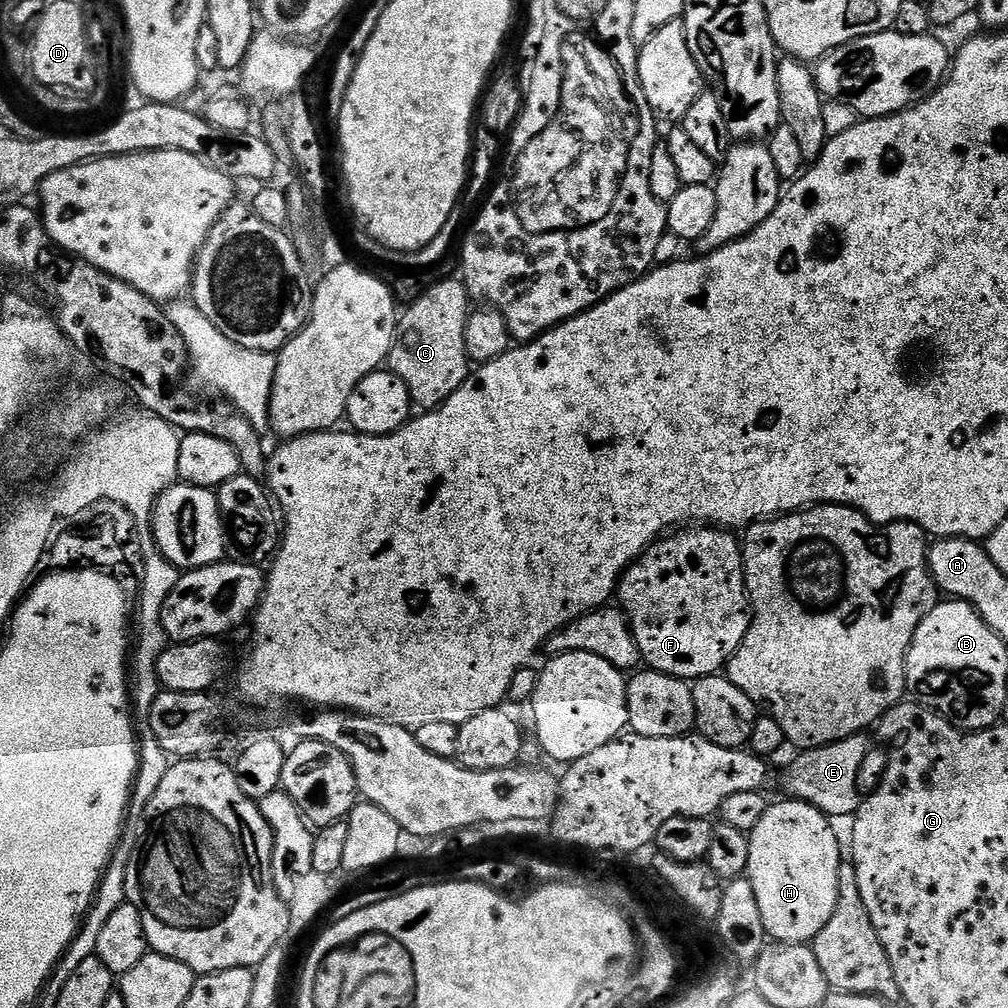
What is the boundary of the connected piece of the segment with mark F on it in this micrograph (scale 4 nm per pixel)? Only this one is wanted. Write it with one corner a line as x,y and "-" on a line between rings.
692,526
687,530
676,530
652,544
624,572
624,577
618,585
618,604
624,615
628,617
628,624
632,627
632,633
638,642
638,650
640,651
643,663
651,671
661,672
667,676
678,676
680,679
689,682
695,682
701,676
717,675
727,665
729,658
736,653
738,646
742,642
742,638
746,638
750,623
750,597
748,587
745,585
742,544
737,537
735,540
732,536
735,535
731,531
719,529
715,526

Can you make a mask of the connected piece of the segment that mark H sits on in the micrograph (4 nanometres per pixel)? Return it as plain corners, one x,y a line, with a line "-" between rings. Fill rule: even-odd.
784,798
781,804
769,803
762,822
754,826
750,842
750,862
746,877
753,884
761,910
762,926
773,941
781,944
808,944
830,922
840,897
840,840
832,829
833,821
812,804

